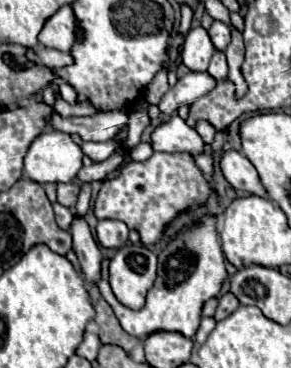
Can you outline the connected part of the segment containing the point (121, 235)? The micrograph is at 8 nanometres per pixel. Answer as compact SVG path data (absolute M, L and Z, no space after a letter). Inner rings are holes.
M103 219L99 221L97 225L97 237L99 237L99 243L107 249L115 247L123 247L127 243L127 237L129 237L129 229L123 221L115 221L115 219Z

